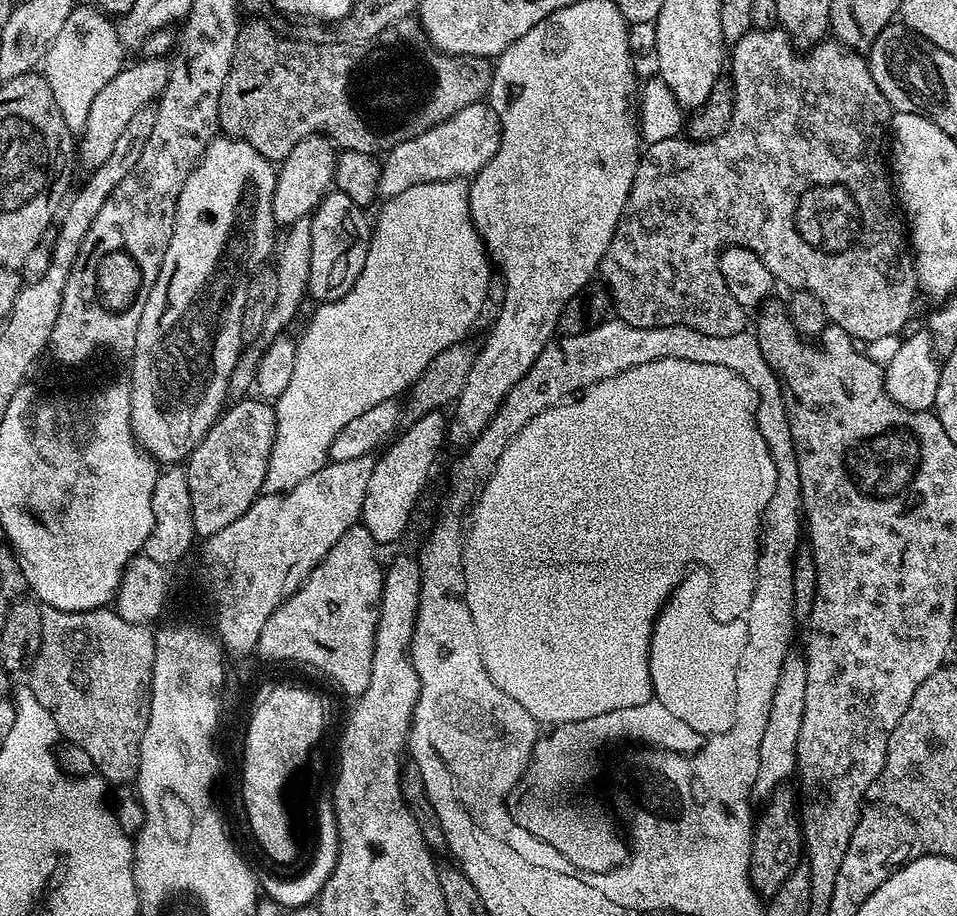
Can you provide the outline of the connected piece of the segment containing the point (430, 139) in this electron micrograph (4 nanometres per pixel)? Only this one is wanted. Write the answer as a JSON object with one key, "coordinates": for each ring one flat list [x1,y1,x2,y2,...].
{"coordinates":[[481,102,478,104,471,104,466,106,462,110,458,110,458,114,454,114,450,118,446,118,440,124,435,124,432,128,427,128,422,134,418,134,414,138,410,138,406,142,402,142,398,146,394,146,387,153,388,157,383,157,382,167,380,170,380,196,384,198,391,198,402,194,402,190,410,190,410,186,418,186,419,184,425,184,426,182,438,182,439,180,454,180,457,178,471,178,490,163,494,158,494,154,500,148,500,121,496,119,495,112,488,107,487,103]]}

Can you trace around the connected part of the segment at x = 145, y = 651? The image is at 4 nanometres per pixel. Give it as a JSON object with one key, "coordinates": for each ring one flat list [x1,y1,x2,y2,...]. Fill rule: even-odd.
{"coordinates":[[108,606,81,612,42,607,41,646,30,665,32,697,52,715,57,733,77,744,109,785,131,785,140,773,142,738,152,709,155,636,149,625,126,622]]}

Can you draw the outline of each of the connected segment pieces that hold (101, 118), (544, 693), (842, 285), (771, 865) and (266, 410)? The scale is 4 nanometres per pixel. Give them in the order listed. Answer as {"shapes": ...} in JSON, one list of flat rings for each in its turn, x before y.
{"shapes":[[[159,56,143,59,133,68,121,67,120,73,110,78,110,82,102,86,102,91,94,98,94,102,90,102,90,114,78,140,78,160,85,164,85,169,102,166,102,162,110,158,110,153,114,151,114,145,122,135,122,130,126,130,130,118,134,118,138,110,149,107,163,92,170,71,169,61]],[[678,358,646,362,592,385,571,402,561,402,530,418,506,450,502,450,502,458,498,458,490,478,483,481,464,537,464,600,470,606,482,662,492,681,510,694,514,702,526,706,540,726,566,726,569,719,646,700,648,683,652,680,648,665,652,627,656,625,660,609,668,603,669,596,690,566,699,566,710,574,712,613,718,622,725,624,747,617,750,598,754,598,756,558,764,511,770,502,770,494,774,494,775,481,774,458,770,458,770,450,756,421,756,393,746,381,738,378,738,374,734,374,734,370,721,364,686,362]],[[773,26,773,27,770,27,770,28,753,28,753,29,752,29,752,31,751,31,751,32,747,32,747,33,746,33,746,34,745,34,745,35,744,35,744,36,743,36,743,37,742,37,742,39,741,39,741,40,740,40,740,41,738,41,738,42,737,42,737,44,734,44,734,45,731,45,731,48,730,48,730,64,731,64,731,60,732,60,732,76,731,76,731,75,730,75,730,83,731,83,731,86,732,86,732,93,733,93,733,94,734,94,734,118,733,118,733,119,732,119,732,121,731,121,731,122,730,122,730,126,729,126,729,127,728,127,728,129,727,129,727,130,726,130,726,134,722,134,722,135,721,135,721,136,719,136,719,137,718,137,718,138,714,138,714,139,713,139,713,140,702,140,702,141,699,141,699,142,693,142,693,141,691,141,691,140,689,140,689,139,687,139,687,138,675,138,675,139,671,139,671,140,666,140,666,141,662,141,662,142,658,142,658,143,657,143,657,144,649,144,649,145,647,145,647,147,645,147,645,148,644,148,644,149,643,149,643,152,642,152,642,155,641,155,641,157,640,157,640,163,639,163,639,164,637,164,637,166,636,166,636,173,635,173,635,174,634,174,634,182,633,182,633,183,632,183,632,185,631,185,631,186,630,186,630,194,629,194,629,195,628,195,628,197,627,197,627,198,626,198,626,206,625,206,625,207,624,207,624,209,623,209,623,210,622,210,622,214,621,214,621,215,620,215,620,221,619,221,619,222,618,222,618,226,617,226,617,227,616,227,616,229,615,229,615,230,614,230,614,234,613,234,613,235,612,235,612,241,611,241,611,242,610,242,610,246,609,246,609,247,608,247,608,249,607,249,607,250,606,250,606,254,605,254,605,255,604,255,604,257,602,257,602,258,601,258,601,259,600,259,600,267,599,267,599,269,598,269,598,276,599,276,599,279,601,279,601,278,602,278,602,279,604,279,604,280,605,280,605,282,604,282,604,281,603,281,603,283,604,283,604,284,605,284,605,285,606,285,606,292,607,292,607,295,608,295,608,296,609,296,609,297,610,297,610,304,611,304,611,307,612,307,612,304,613,304,613,306,614,306,614,307,616,307,616,312,615,312,615,315,616,315,616,316,617,316,617,317,619,317,619,319,621,319,621,320,624,320,624,321,625,321,625,322,627,322,627,323,628,323,628,324,629,324,629,325,630,325,630,326,638,326,638,327,639,327,639,328,657,328,657,327,658,327,658,326,674,326,674,325,675,325,675,324,681,324,681,325,682,325,682,326,690,326,690,330,702,330,702,334,714,334,714,338,730,338,730,337,731,337,731,336,733,336,733,335,734,335,734,334,738,334,738,333,739,333,739,332,743,332,743,331,745,331,745,328,746,328,746,325,744,325,744,316,746,316,746,310,745,310,745,308,744,308,744,307,743,307,743,306,741,306,741,305,740,305,740,304,739,304,739,303,738,303,738,302,734,302,734,294,730,294,730,290,726,290,726,282,725,282,725,281,724,281,724,279,723,279,723,278,722,278,722,274,721,274,721,273,720,273,720,254,721,254,721,251,722,251,722,250,723,250,723,249,725,249,725,248,727,248,727,247,729,247,729,246,735,246,735,247,738,247,738,248,745,248,745,249,746,249,746,250,750,250,750,251,751,251,751,252,753,252,753,253,754,253,754,254,758,254,758,258,762,258,762,262,766,262,766,266,767,266,767,267,768,267,768,269,769,269,769,270,770,270,770,274,771,274,771,275,772,275,772,276,773,276,773,277,774,277,774,278,775,278,775,279,776,279,776,280,777,280,777,281,779,281,779,283,780,283,780,280,781,280,781,282,782,282,782,283,784,283,784,284,785,284,785,286,786,286,786,287,788,287,788,290,795,290,795,291,798,291,798,292,809,292,809,293,810,293,810,294,814,294,814,295,815,295,815,296,816,296,816,297,817,297,817,298,818,298,818,302,822,302,822,306,823,306,823,307,824,307,824,312,825,312,825,313,826,313,826,314,827,314,827,316,828,316,828,319,829,319,829,321,831,321,831,323,832,323,832,324,833,324,833,325,835,325,835,327,837,327,837,328,841,328,841,329,842,329,842,330,846,330,846,334,847,334,847,335,848,335,848,336,850,336,850,337,852,337,852,339,853,339,853,340,855,340,855,341,857,341,857,342,863,342,863,340,884,340,884,339,886,339,886,338,887,338,887,336,892,336,892,335,894,335,894,334,895,334,895,332,900,332,900,331,901,331,901,332,900,332,900,333,903,333,903,332,904,332,904,331,905,331,905,329,904,329,904,330,903,330,903,328,904,328,904,327,906,327,906,326,907,326,907,324,908,324,908,319,910,319,910,318,911,318,911,316,912,316,912,307,914,307,914,306,915,306,915,304,916,304,916,292,917,292,917,296,918,296,918,285,917,285,917,283,916,283,916,265,915,265,915,263,914,263,914,256,913,256,913,253,912,253,912,252,911,252,911,251,910,251,910,236,909,236,909,233,908,233,908,232,907,232,907,231,906,231,906,224,905,224,905,221,904,221,904,220,903,220,903,219,902,219,902,216,901,216,901,213,900,213,900,212,899,212,899,211,898,211,898,200,897,200,897,197,896,197,896,196,895,196,895,195,894,195,894,188,893,188,893,185,892,185,892,184,891,184,891,183,890,183,890,168,889,168,889,165,888,165,888,168,887,168,887,166,886,166,886,165,884,165,884,156,883,156,883,152,884,152,884,136,885,136,885,140,886,140,886,133,887,133,887,132,888,132,888,131,889,131,889,128,890,128,890,121,891,121,891,119,892,119,892,117,893,117,893,115,894,115,894,110,893,110,893,109,892,109,892,107,891,107,891,106,890,106,890,105,889,105,889,104,888,104,888,103,887,103,887,102,886,102,886,98,885,98,885,97,884,97,884,95,883,95,883,94,882,94,882,90,878,90,878,82,874,82,874,78,873,78,873,77,872,77,872,72,871,72,871,70,869,70,869,69,868,69,868,61,867,61,867,59,865,59,865,57,864,57,864,56,863,56,863,55,861,55,861,53,858,53,858,52,854,52,854,51,852,51,852,49,851,49,851,48,845,48,845,47,844,47,844,45,843,45,843,44,841,44,841,43,839,43,839,42,837,42,837,41,836,41,836,40,835,40,835,39,832,39,832,38,825,38,825,39,823,39,823,40,821,40,821,41,820,41,820,43,819,43,819,44,817,44,817,45,816,45,816,47,815,47,815,48,813,48,813,49,811,49,811,50,808,50,808,51,805,51,805,52,804,52,804,53,803,53,803,54,801,54,801,53,800,53,800,52,799,52,799,51,798,51,798,49,797,49,797,48,795,48,795,47,794,47,794,45,793,45,793,44,792,44,792,40,791,40,791,39,790,39,790,38,789,38,789,37,788,37,788,36,787,36,787,34,786,34,786,33,785,33,785,32,784,32,784,29,783,29,783,28,781,28,781,27,779,27,779,26]],[[777,790,767,797,764,813,757,815,752,829,752,853,748,877,752,889,761,898,771,898,802,862,802,829,795,791]],[[240,398,237,404,229,403,221,412,220,417,210,426,210,430,200,439,200,445,192,452,186,461,186,471,188,473,188,485,190,486,190,498,192,499,192,521,196,527,197,537,207,538,218,534,218,530,226,530,226,526,230,526,230,522,234,522,234,518,242,518,242,514,246,514,246,510,254,503,256,497,264,492,264,483,268,477,268,463,272,457,272,447,276,441,276,410,269,401,259,398,253,400,244,400,248,398]]]}

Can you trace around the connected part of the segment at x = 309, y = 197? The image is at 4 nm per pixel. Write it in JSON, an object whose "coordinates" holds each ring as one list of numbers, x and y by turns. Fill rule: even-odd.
{"coordinates":[[321,134,302,138,302,142,298,142,298,146,290,150,287,158,279,161,272,203,277,225,287,226,311,217,316,207,321,204,333,187,336,178,337,155,338,149,335,143]]}

